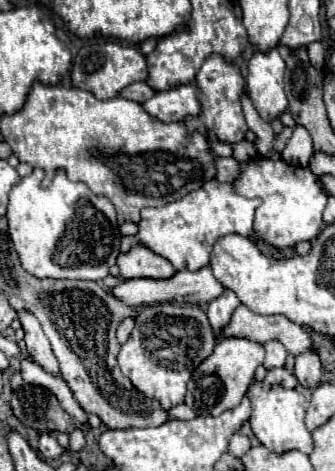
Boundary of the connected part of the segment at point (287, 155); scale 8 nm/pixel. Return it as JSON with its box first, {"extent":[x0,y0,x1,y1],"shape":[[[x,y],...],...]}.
{"extent":[281,126,313,166],"shape":[[[297,126],[291,140],[287,142],[285,150],[281,152],[281,158],[287,164],[293,166],[307,166],[309,158],[313,156],[313,146],[311,146],[311,136],[303,126]]]}

